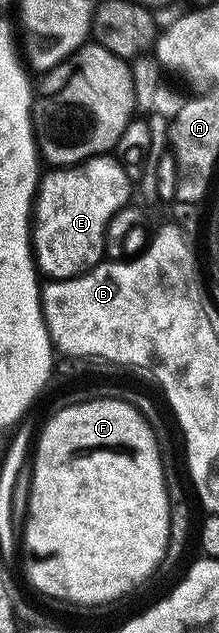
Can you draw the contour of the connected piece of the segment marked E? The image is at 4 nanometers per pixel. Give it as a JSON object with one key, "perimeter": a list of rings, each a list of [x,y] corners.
{"perimeter":[[[110,156],[47,171],[41,175],[32,203],[34,260],[47,279],[77,278],[103,261],[108,224],[131,201],[131,175]]]}

